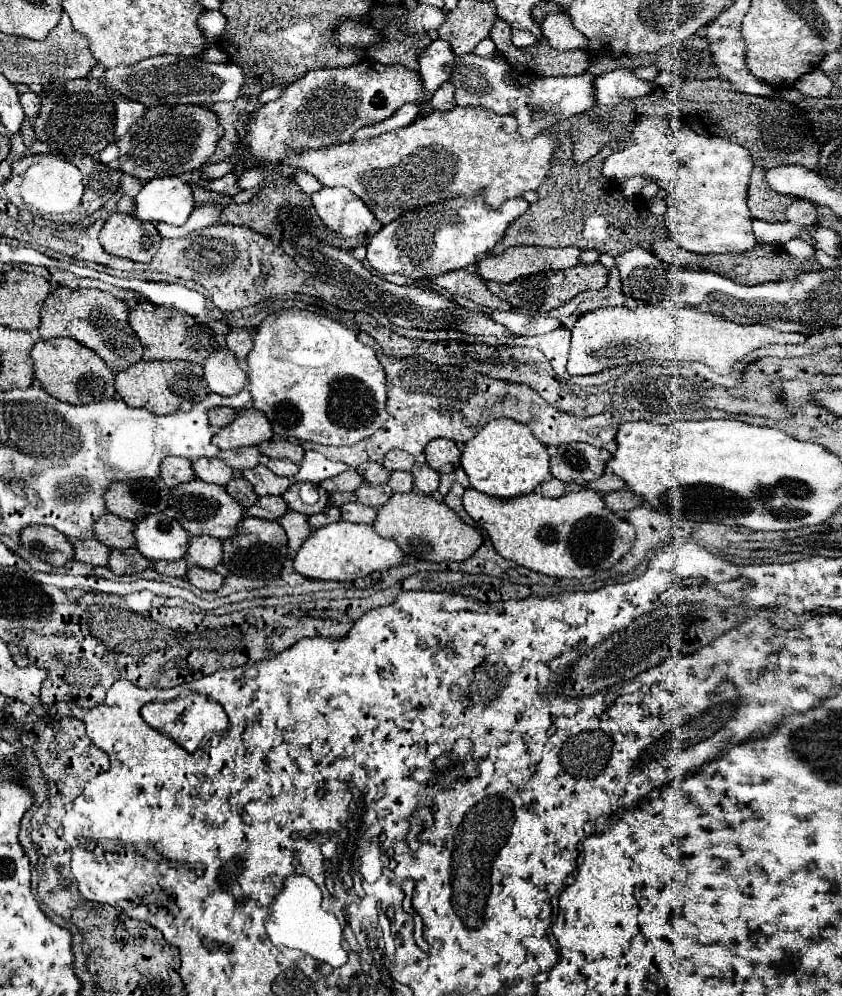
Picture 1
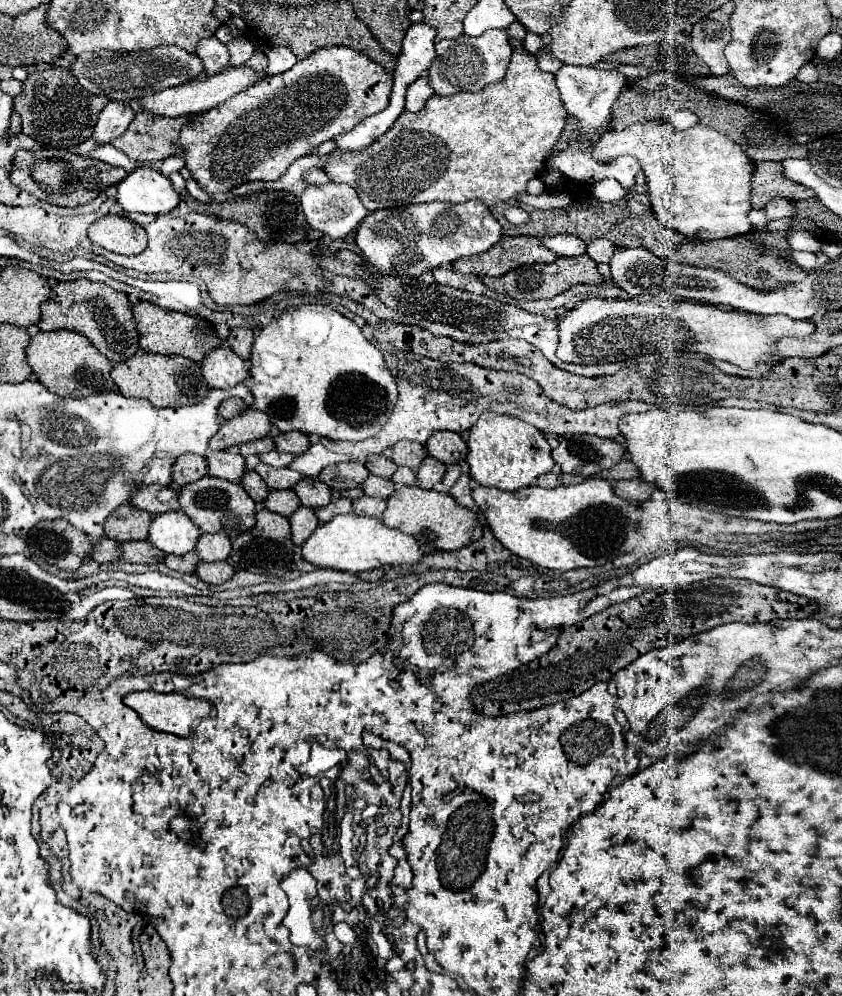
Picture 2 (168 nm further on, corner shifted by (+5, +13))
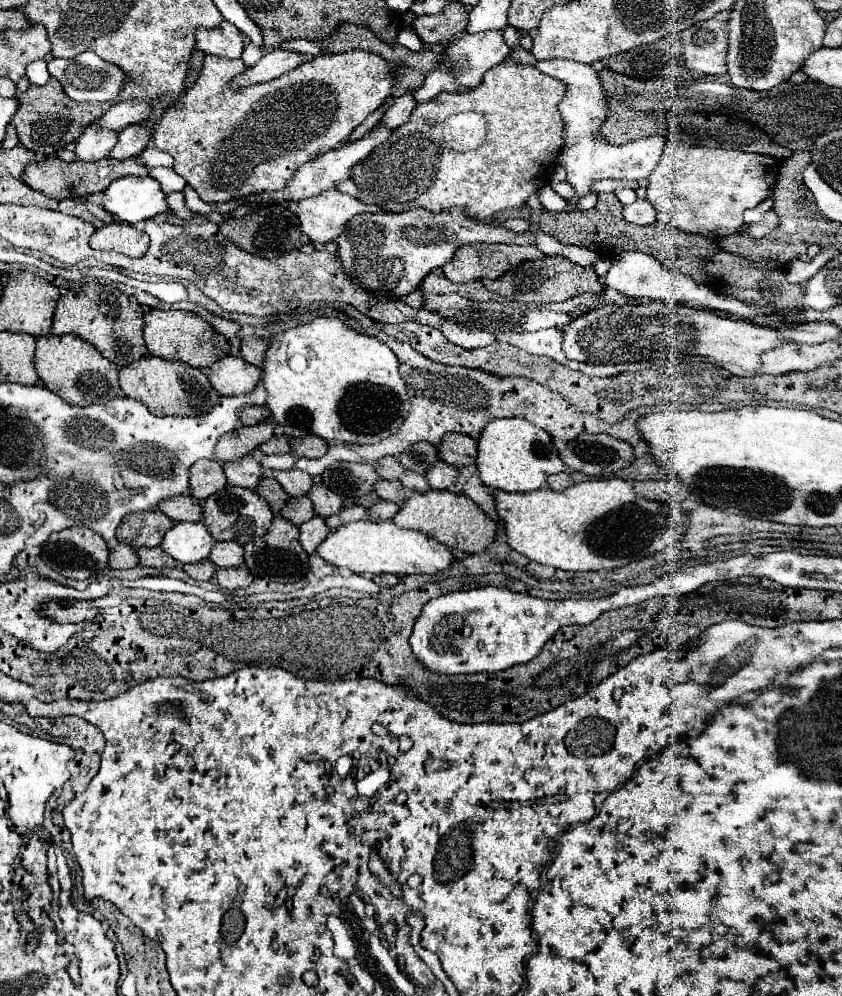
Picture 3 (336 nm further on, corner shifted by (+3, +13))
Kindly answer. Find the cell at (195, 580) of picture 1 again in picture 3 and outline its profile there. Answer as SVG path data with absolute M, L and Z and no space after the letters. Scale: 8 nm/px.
M246 566L238 568L218 568L214 582L226 590L236 590L236 588L246 588L254 582L254 576Z

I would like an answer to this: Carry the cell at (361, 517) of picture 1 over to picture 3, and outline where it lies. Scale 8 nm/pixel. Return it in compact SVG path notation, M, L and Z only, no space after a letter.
M378 500L368 512L370 512L370 520L372 522L386 522L392 520L398 514L400 506L394 502L386 502L386 500Z

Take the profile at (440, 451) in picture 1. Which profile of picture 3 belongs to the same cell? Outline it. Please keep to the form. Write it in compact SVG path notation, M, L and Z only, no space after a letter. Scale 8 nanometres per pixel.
M446 434L442 438L442 442L438 444L438 450L440 450L440 458L452 466L468 466L468 464L474 464L476 462L476 456L478 456L478 444L476 440L472 440L470 436L466 434Z

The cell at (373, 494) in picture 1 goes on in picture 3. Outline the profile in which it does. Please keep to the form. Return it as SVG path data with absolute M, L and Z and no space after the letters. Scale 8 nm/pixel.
M380 480L380 482L376 482L374 492L376 492L382 500L392 500L392 502L396 502L396 504L400 504L400 502L406 500L406 492L404 492L402 482Z

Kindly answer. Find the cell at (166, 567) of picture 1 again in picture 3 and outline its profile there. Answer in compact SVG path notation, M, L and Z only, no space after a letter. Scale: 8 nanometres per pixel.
M208 560L208 562L200 562L200 564L192 564L192 566L184 566L184 572L194 578L194 580L212 580L216 566Z

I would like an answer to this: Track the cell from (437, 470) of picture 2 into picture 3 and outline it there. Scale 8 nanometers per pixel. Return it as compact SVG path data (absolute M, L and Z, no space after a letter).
M440 460L436 466L432 466L432 470L426 472L426 478L434 490L448 490L458 478L458 468Z

